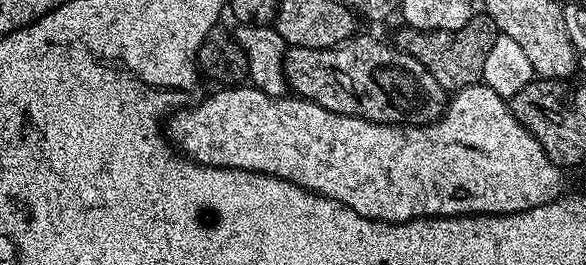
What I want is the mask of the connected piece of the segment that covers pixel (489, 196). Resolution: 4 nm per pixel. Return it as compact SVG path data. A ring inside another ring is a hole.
M241 84L217 89L217 94L204 98L200 103L189 104L173 113L166 122L166 134L171 145L185 158L199 162L201 166L225 166L228 170L249 170L259 174L272 174L287 182L293 182L312 190L315 194L325 194L327 198L346 204L358 216L366 216L375 222L412 222L415 218L461 218L464 214L518 214L521 210L538 208L547 202L554 202L565 193L561 167L556 166L546 156L542 144L517 120L511 105L494 88L483 84L467 86L455 91L448 99L448 105L434 122L425 126L387 126L377 122L368 122L364 118L355 118L345 114L335 114L322 108L317 102L309 102L299 96L271 98L266 92L251 84Z

